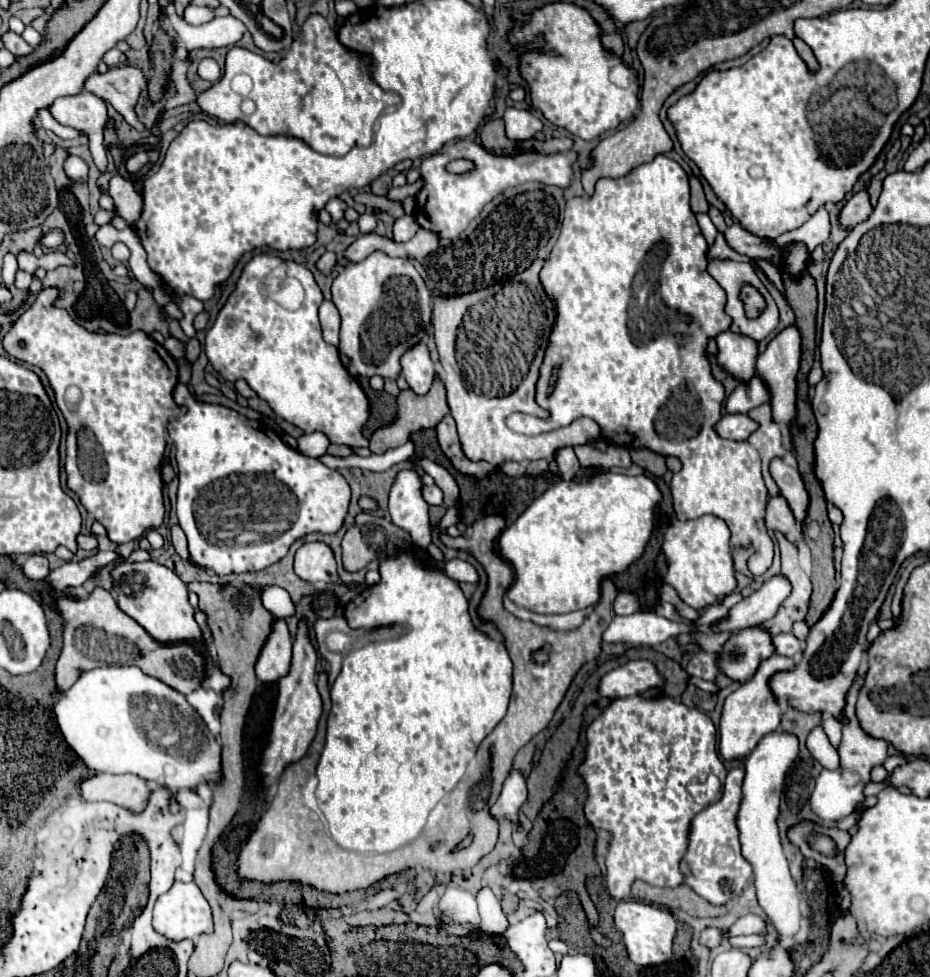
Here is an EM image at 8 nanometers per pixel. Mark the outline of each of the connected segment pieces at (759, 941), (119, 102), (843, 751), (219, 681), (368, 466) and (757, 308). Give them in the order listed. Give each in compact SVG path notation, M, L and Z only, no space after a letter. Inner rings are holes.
M748 935L748 936L738 936L729 938L729 942L734 946L740 947L764 947L766 941L761 935Z
M115 66L109 68L107 74L95 74L91 80L87 80L85 90L103 96L135 130L143 132L147 130L145 124L139 124L139 118L135 114L135 104L139 98L139 92L149 82L149 72L143 72L137 66Z
M863 670L859 672L857 680L847 694L847 718L849 724L843 726L843 742L839 748L841 768L847 768L847 780L869 780L869 772L873 766L883 764L887 758L887 740L875 738L867 734L855 714L855 704L859 690L863 686Z
M151 560L147 562L119 562L115 570L111 572L113 576L113 592L117 594L117 604L119 608L131 616L135 622L139 622L153 640L165 646L189 642L195 646L195 650L205 658L205 676L201 680L201 688L213 690L217 696L221 696L229 686L231 678L221 672L217 662L209 656L209 650L205 646L203 634L199 624L195 622L195 608L189 604L189 590L187 584L167 566L155 564Z
M409 440L403 446L391 448L391 450L383 452L383 454L371 454L367 458L361 458L357 454L351 454L347 458L335 458L331 454L325 454L319 460L325 466L329 466L329 468L365 468L365 470L373 470L373 472L385 472L391 466L395 466L395 464L411 458L413 452L415 452L415 444Z
M743 288L743 302L747 306L747 314L749 316L757 316L763 308L763 298L759 296L759 292L755 292L755 288Z

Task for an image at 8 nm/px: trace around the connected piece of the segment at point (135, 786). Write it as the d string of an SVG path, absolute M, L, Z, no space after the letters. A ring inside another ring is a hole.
M97 774L81 784L85 800L107 800L119 804L133 814L141 814L147 808L151 788L135 774Z

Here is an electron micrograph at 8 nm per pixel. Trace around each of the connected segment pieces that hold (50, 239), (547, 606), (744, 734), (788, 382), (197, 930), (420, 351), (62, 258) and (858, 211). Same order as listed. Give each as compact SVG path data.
M53 228L53 230L45 232L45 234L41 234L39 240L37 240L37 244L39 244L41 248L51 248L51 250L59 248L63 242L65 242L65 234L63 234L63 230L59 230L59 228Z
M595 470L583 482L553 484L539 498L535 498L527 510L499 536L499 552L515 568L515 582L507 596L517 606L537 614L565 614L599 604L601 580L611 574L625 572L635 560L641 558L653 534L653 514L661 498L663 496L655 480L645 474L627 476L609 470Z
M773 654L767 660L763 660L757 668L757 672L741 684L733 694L727 696L723 712L721 712L721 722L719 722L719 752L725 760L741 760L753 752L753 748L759 744L767 732L775 732L781 724L781 706L771 696L771 690L767 688L767 680L779 672L779 670L791 670L795 666L795 660L787 656Z
M795 326L779 332L765 352L757 360L757 376L765 382L769 396L771 396L771 414L773 420L791 426L797 418L797 372L799 372L799 362L801 362L801 336Z
M175 882L173 888L159 896L155 902L153 910L153 928L167 940L179 942L179 940L197 940L201 934L211 934L213 932L213 918L211 918L211 908L205 896L201 894L199 886L195 882Z
M417 344L411 352L403 356L401 366L403 366L403 376L409 388L419 396L427 394L435 380L435 370L433 370L433 362L431 362L427 346Z
M51 252L51 254L41 256L41 264L43 264L45 270L53 270L53 268L59 268L59 266L75 266L75 262L69 260L63 252Z
M859 192L859 194L855 194L855 196L845 204L845 208L843 208L841 214L839 214L839 222L841 222L843 226L859 224L859 222L863 222L863 220L869 218L871 210L873 210L873 208L871 208L871 204L869 204L867 192Z

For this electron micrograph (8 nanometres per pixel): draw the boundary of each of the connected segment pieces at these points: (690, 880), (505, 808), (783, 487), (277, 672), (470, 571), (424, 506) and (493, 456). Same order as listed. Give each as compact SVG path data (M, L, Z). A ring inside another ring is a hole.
M737 766L729 770L723 784L723 796L719 802L709 804L695 820L691 822L689 850L683 858L683 874L687 876L687 886L691 886L701 898L713 906L727 906L733 896L739 896L753 874L751 864L741 854L739 830L737 830L737 812L741 806L741 782L745 770Z
M511 768L511 772L507 774L505 782L503 782L503 790L499 800L495 802L495 806L491 808L491 814L497 820L509 818L513 824L517 824L517 812L523 806L523 802L527 800L527 786L525 786L525 778L519 770Z
M775 458L769 464L769 472L779 486L781 496L785 496L785 500L789 502L789 508L793 510L795 518L799 522L803 522L807 506L809 506L809 496L807 496L807 490L803 486L803 480L801 480L797 466L783 460L783 458Z
M277 618L273 624L273 632L259 654L255 672L261 684L273 684L279 678L287 676L291 664L291 636L287 624Z
M453 558L453 560L445 562L443 572L445 572L445 574L451 578L451 580L457 580L457 582L479 584L479 574L477 574L475 566L473 566L473 564L469 564L469 562L465 562L465 560Z
M399 470L389 492L389 514L395 526L409 532L417 550L431 544L429 504L421 496L423 480L417 470Z
M535 260L525 272L515 274L509 284L497 288L495 294L493 286L455 296L433 294L433 316L437 320L435 344L445 370L447 402L451 416L457 422L461 448L473 462L485 460L497 466L505 460L549 460L561 446L579 446L591 442L609 444L609 440L603 438L601 426L591 418L577 418L577 422L569 426L539 436L517 434L505 422L515 410L547 418L547 410L535 402L535 384L543 362L541 356L545 354L551 328L557 320L557 306L547 296L539 280L541 266L543 260Z

